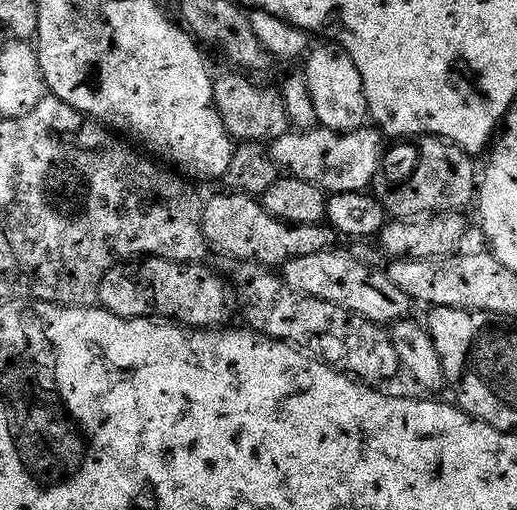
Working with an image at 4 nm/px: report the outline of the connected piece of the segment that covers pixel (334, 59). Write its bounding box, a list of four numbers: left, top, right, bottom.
[303,44,369,132]

